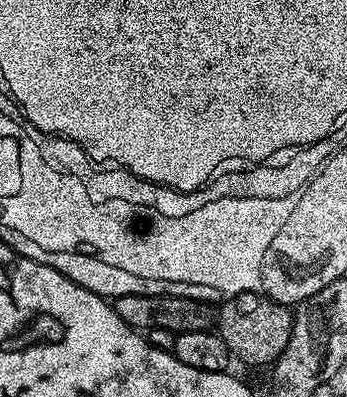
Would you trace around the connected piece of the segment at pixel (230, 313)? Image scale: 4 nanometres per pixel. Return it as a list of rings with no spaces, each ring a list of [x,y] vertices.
[[[237,292],[233,298],[222,301],[217,308],[217,331],[231,351],[232,357],[243,364],[274,365],[281,350],[289,343],[289,334],[295,325],[292,309],[278,304],[258,292]]]

